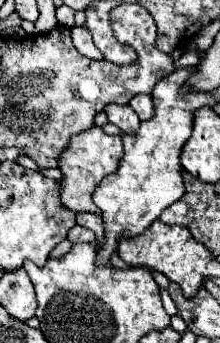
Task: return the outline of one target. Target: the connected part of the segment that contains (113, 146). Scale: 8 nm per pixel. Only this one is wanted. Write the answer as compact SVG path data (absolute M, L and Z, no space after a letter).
M93 126L81 134L71 136L67 148L59 156L59 170L63 174L61 178L61 200L63 206L75 214L79 212L91 212L99 214L97 206L93 204L91 196L97 184L111 172L117 170L119 158L123 156L123 142L121 136L107 136L99 126Z

